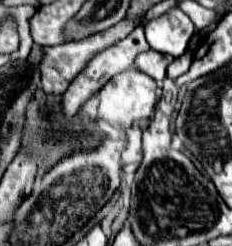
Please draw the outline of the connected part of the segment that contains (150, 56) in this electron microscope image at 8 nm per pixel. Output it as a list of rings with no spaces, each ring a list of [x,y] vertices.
[[[145,51],[141,53],[137,59],[135,59],[135,67],[143,73],[147,73],[149,77],[153,77],[159,85],[163,83],[165,79],[165,69],[167,65],[173,61],[173,57],[165,57],[163,53],[157,53],[157,51]]]

